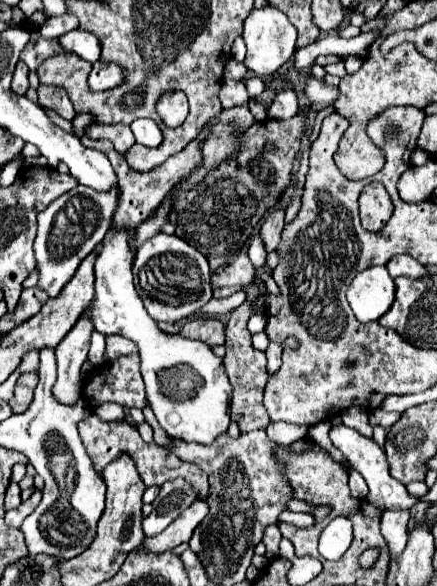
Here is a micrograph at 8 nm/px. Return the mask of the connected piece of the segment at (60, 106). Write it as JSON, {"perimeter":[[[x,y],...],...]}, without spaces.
{"perimeter":[[[40,85],[36,91],[38,91],[38,105],[40,105],[42,109],[52,109],[52,111],[56,111],[62,119],[66,119],[66,121],[72,121],[72,119],[76,117],[76,111],[72,109],[70,99],[68,99],[60,89]]]}

